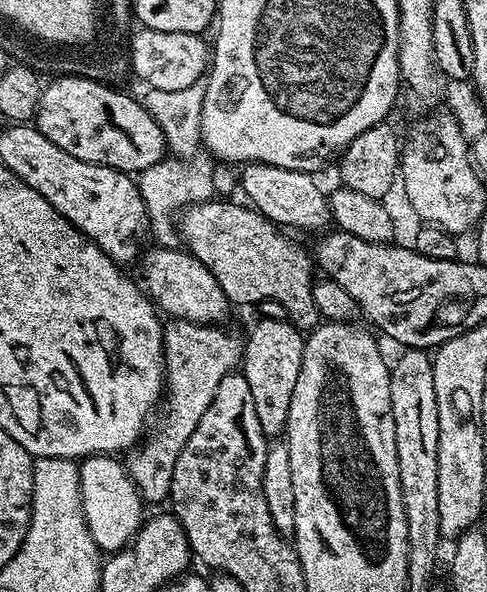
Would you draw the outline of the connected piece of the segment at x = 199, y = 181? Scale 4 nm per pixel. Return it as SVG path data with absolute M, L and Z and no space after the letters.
M204 83L190 85L190 89L148 89L145 92L142 95L144 108L152 114L154 121L162 129L165 148L171 154L173 151L180 159L165 157L150 169L139 172L140 196L144 198L148 210L150 235L156 238L155 246L179 248L182 240L176 214L185 207L193 207L195 203L209 202L214 195L211 180L214 159L205 151L204 142L200 139Z

